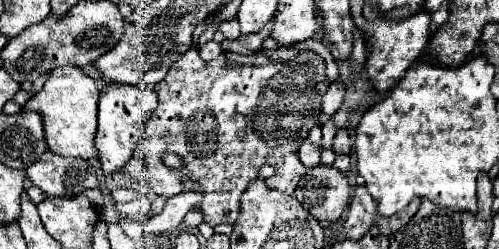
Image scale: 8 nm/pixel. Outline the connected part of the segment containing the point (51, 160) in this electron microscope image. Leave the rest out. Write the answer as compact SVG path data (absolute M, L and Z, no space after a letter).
M46 151L32 167L26 169L26 177L46 193L46 197L76 195L84 189L98 187L96 171L84 159L60 157Z

